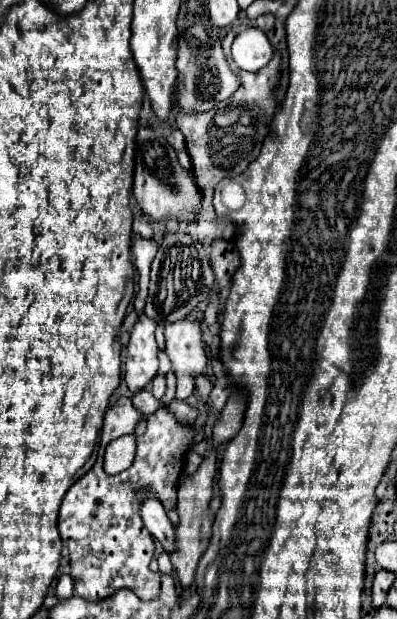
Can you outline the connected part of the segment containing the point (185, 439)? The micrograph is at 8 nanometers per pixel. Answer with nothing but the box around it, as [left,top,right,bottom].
[59,398,195,600]

